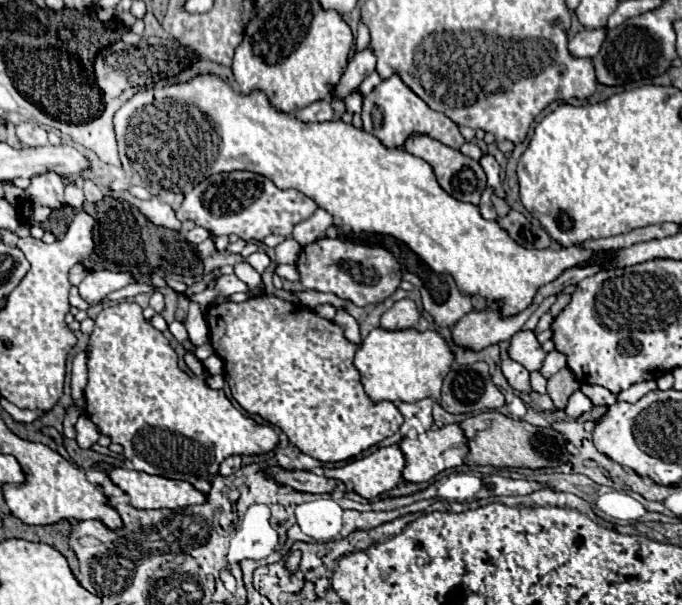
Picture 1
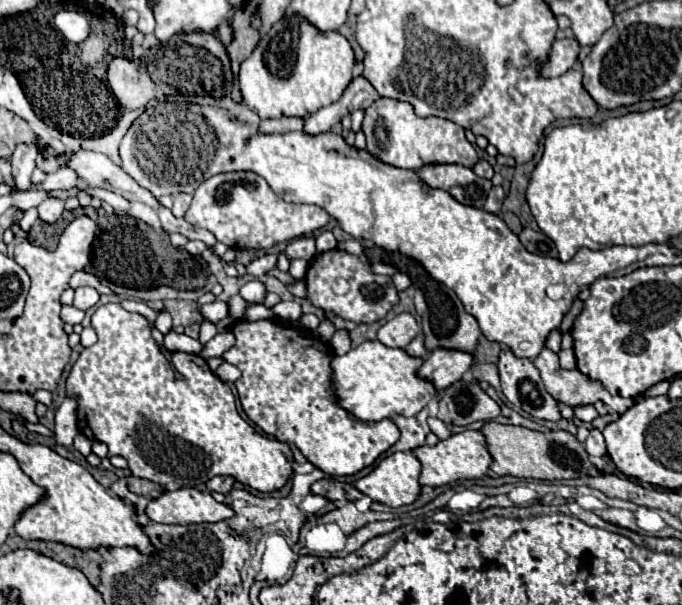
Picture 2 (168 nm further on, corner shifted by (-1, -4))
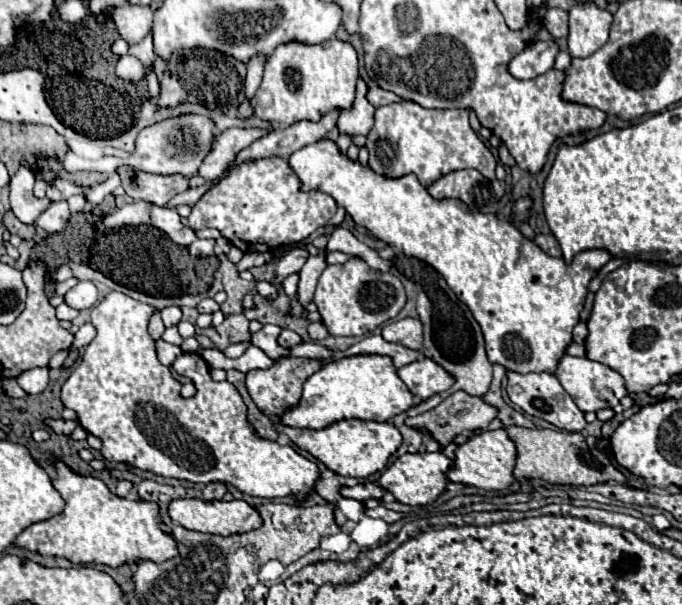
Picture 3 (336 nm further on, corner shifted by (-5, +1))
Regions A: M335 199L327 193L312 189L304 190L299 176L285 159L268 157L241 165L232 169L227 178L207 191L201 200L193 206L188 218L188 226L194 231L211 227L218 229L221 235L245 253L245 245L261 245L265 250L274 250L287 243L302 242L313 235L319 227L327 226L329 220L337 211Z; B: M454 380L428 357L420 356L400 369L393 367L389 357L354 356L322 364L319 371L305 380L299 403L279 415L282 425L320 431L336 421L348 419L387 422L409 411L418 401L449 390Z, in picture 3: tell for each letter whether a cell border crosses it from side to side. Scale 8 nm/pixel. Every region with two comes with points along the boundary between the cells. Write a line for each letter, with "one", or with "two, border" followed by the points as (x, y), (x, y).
A: one
B: two, border (396, 369), (395, 371), (399, 379), (417, 401)

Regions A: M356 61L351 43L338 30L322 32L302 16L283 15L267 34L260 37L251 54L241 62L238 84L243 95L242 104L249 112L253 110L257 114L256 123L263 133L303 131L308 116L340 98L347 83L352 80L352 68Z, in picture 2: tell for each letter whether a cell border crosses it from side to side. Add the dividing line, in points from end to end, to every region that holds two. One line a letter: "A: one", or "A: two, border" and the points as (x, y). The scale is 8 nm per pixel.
A: two, border (305, 118), (297, 115), (282, 115), (257, 120)

